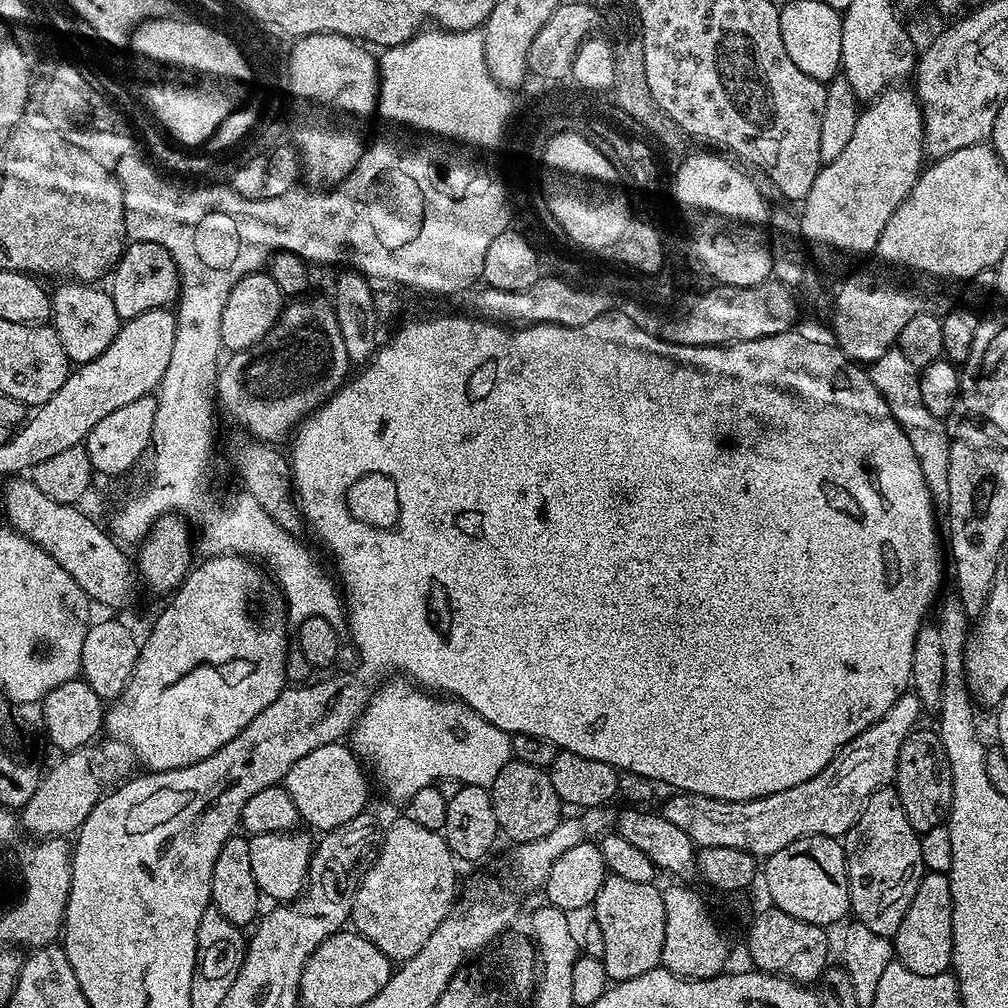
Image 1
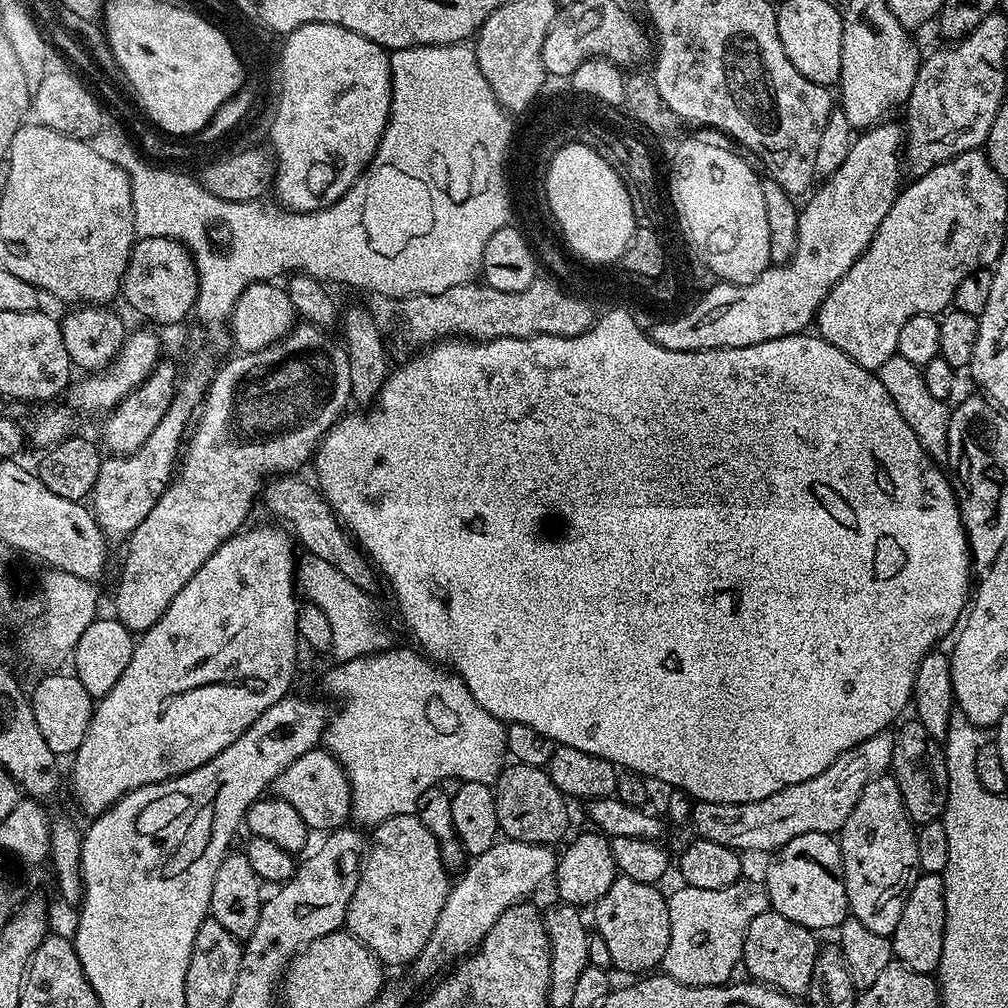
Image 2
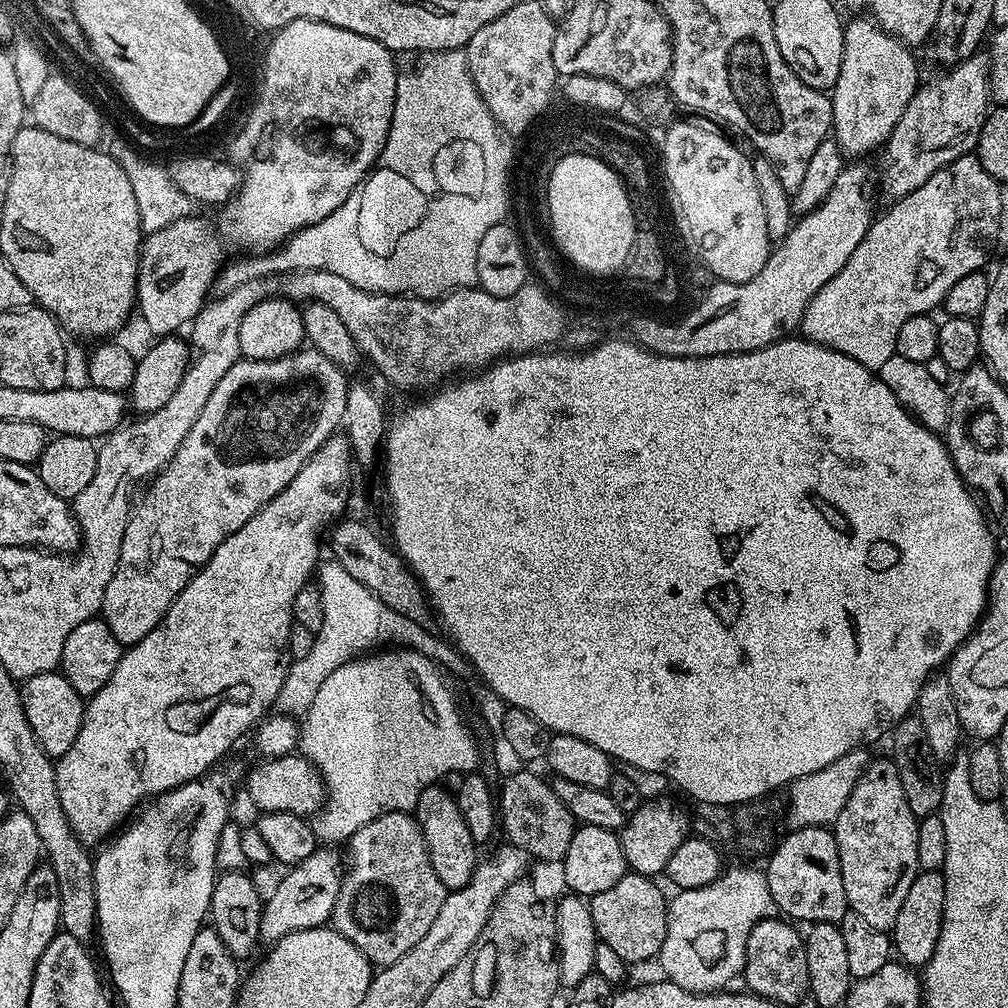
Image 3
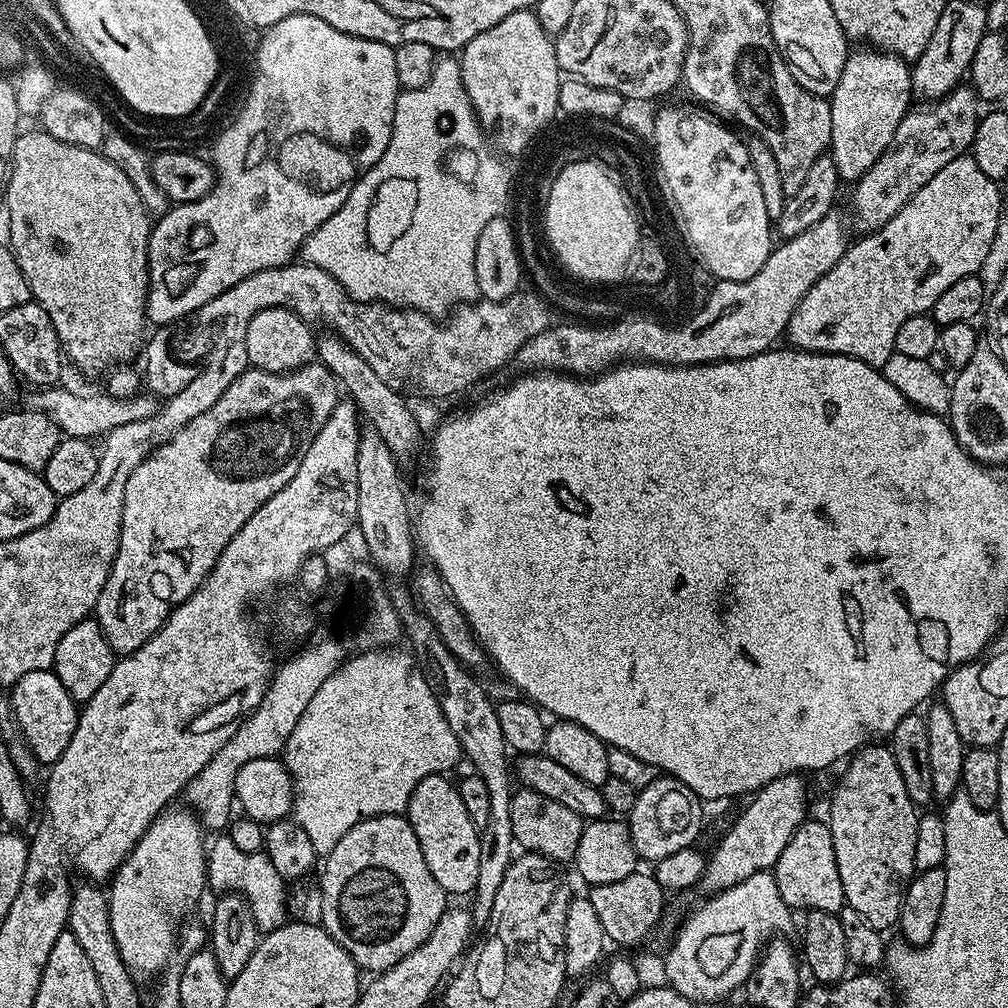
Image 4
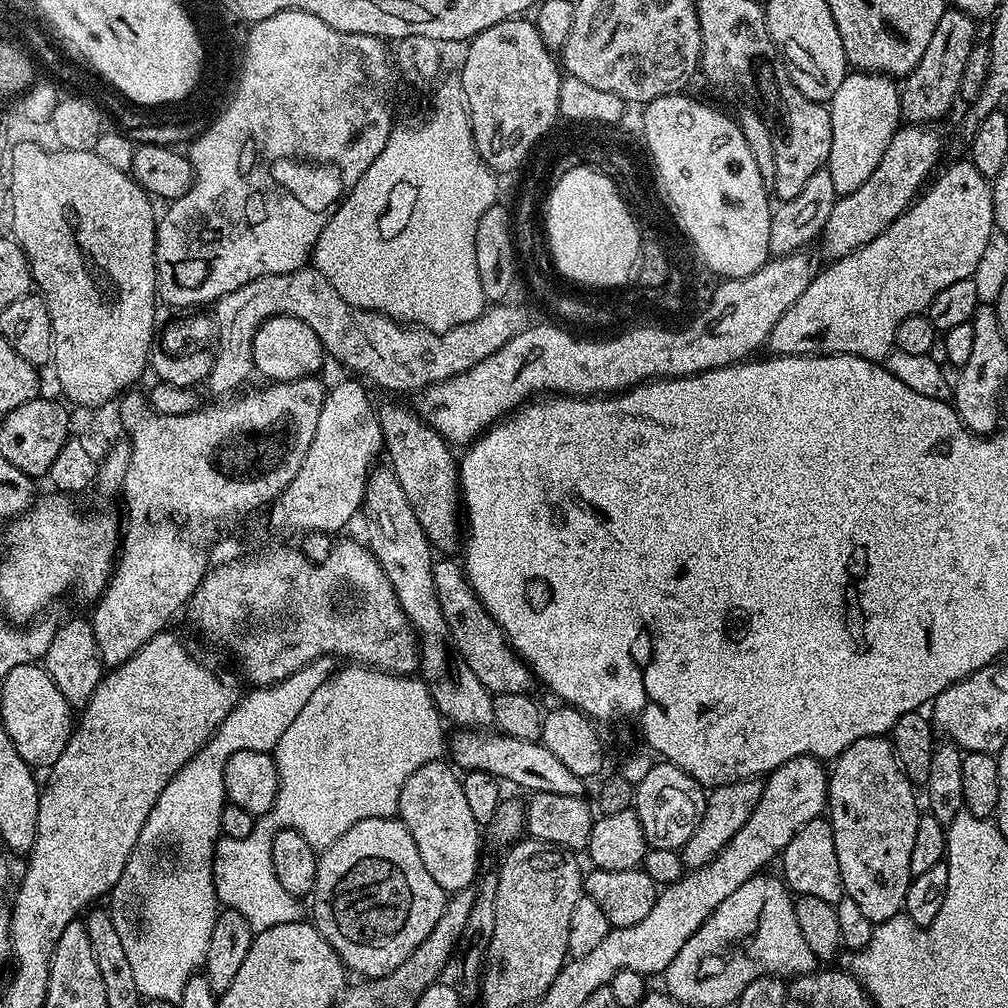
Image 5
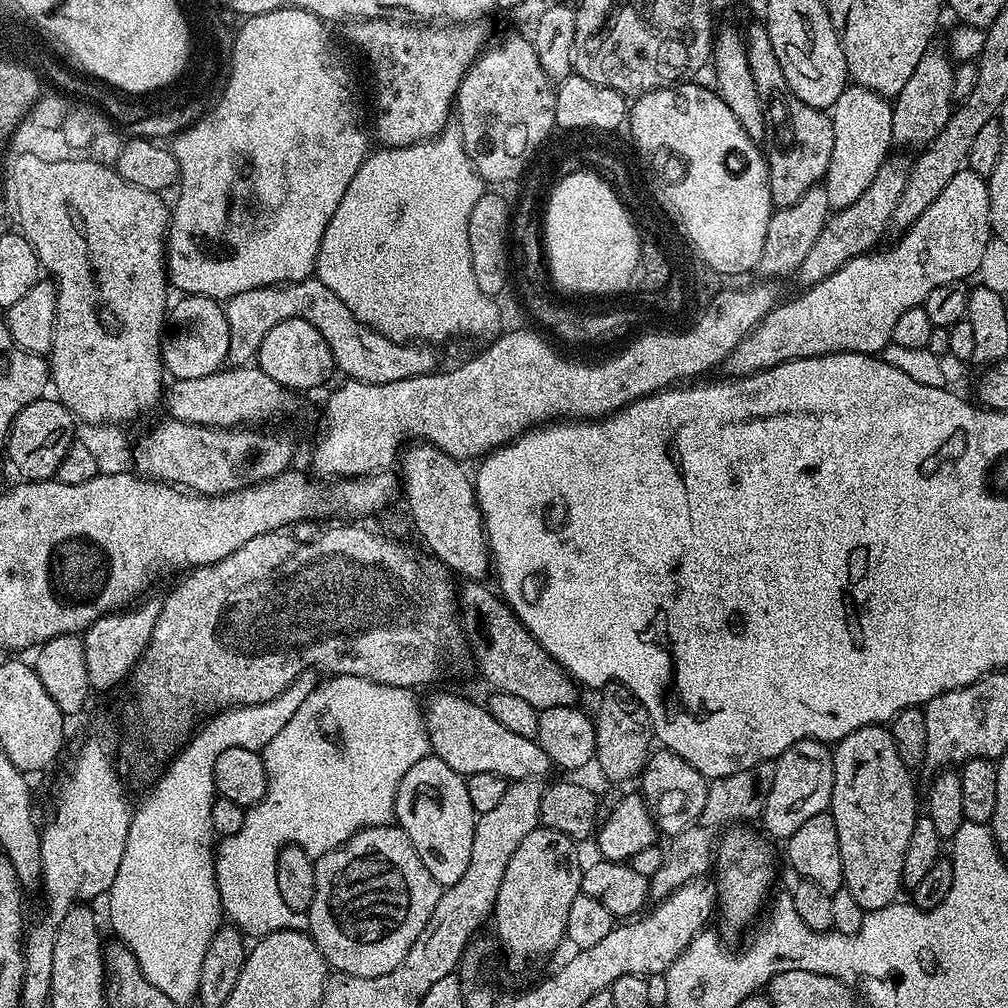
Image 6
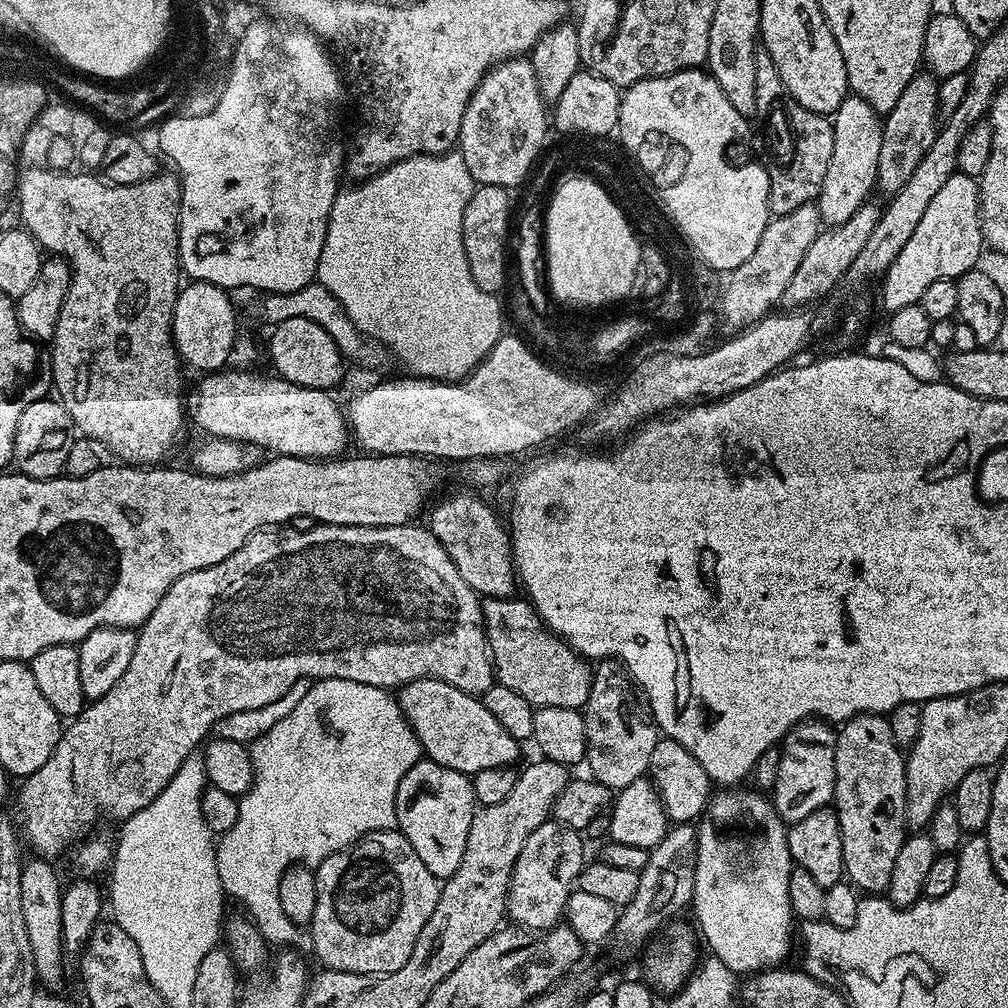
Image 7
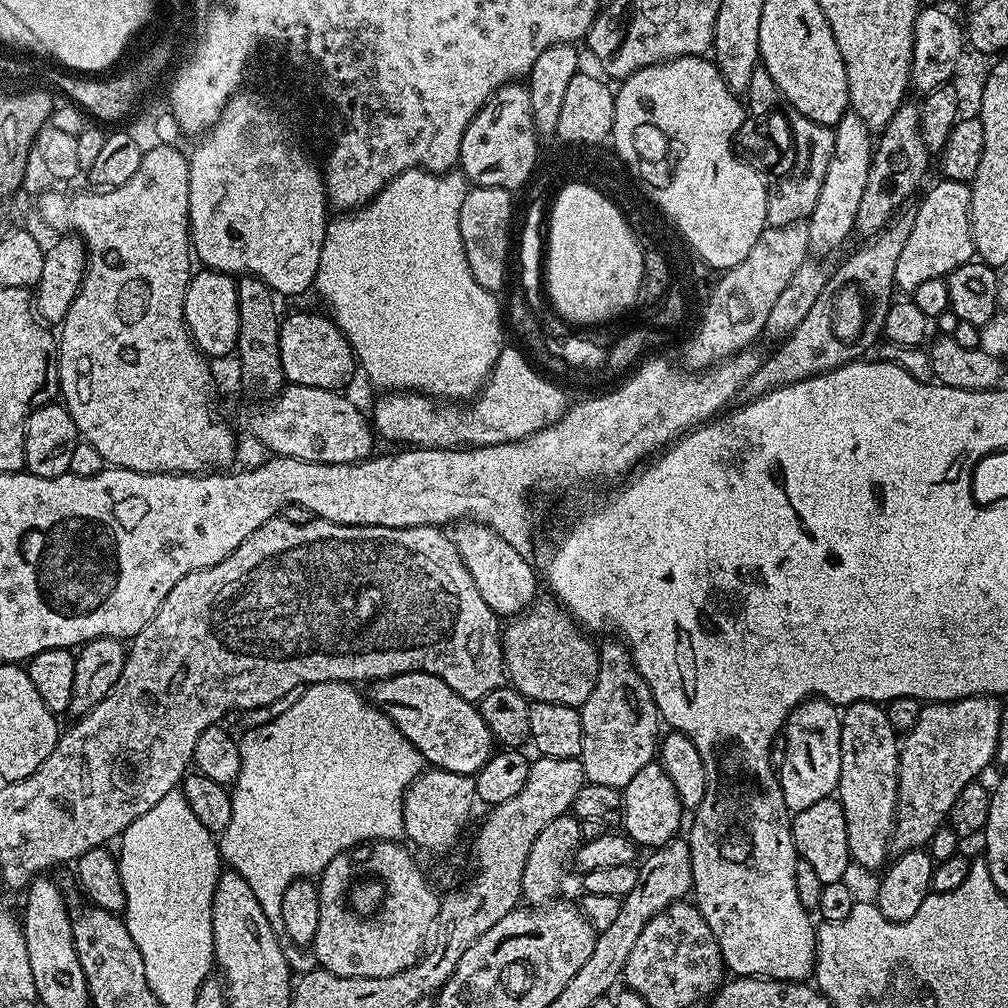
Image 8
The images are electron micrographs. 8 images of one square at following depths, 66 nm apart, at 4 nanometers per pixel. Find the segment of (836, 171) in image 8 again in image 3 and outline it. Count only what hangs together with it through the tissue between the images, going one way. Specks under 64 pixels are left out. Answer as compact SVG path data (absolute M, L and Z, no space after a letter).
M871 18L863 19L864 20L847 21L847 23L844 24L844 53L842 54L842 66L838 74L838 82L830 89L832 98L832 132L834 133L836 143L840 145L841 152L848 158L864 158L860 156L866 155L867 152L874 151L876 147L877 151L881 146L887 144L890 134L894 130L894 126L898 126L898 118L902 118L903 112L906 111L906 106L910 106L910 98L914 98L916 89L922 80L922 75L920 76L919 70L916 69L916 60L912 57L913 49L898 38L891 36L888 32L883 32L875 20Z

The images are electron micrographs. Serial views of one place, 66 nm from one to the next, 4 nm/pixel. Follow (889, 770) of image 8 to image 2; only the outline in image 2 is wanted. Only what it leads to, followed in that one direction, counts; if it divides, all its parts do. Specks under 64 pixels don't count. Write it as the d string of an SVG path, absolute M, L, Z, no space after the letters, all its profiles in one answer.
M891 774L876 776L864 787L854 810L850 810L850 818L846 818L839 830L848 911L855 920L862 922L862 926L874 930L874 934L891 937L893 930L898 926L898 918L902 918L902 906L906 906L908 891L912 889L920 867L917 831L917 825L912 823L902 802L902 790L898 790L898 782Z

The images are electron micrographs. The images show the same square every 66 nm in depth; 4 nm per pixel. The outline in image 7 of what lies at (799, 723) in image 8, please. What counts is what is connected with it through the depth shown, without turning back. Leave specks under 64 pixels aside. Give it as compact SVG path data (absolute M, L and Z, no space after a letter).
M819 718L803 720L794 725L784 735L779 745L781 761L778 764L776 784L770 789L770 799L785 825L796 824L806 814L825 807L833 799L836 790L836 753L837 729L831 723Z

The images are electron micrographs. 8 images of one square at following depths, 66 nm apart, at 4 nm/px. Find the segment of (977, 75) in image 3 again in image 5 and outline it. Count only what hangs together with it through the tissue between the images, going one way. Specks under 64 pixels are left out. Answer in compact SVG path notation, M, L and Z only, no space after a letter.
M909 123L897 128L874 174L870 174L858 190L837 199L834 210L830 210L830 218L826 218L824 231L818 237L818 245L829 261L840 260L866 246L866 242L874 242L874 238L887 230L916 199L925 187L932 167L940 160L940 136L932 128L935 127Z

